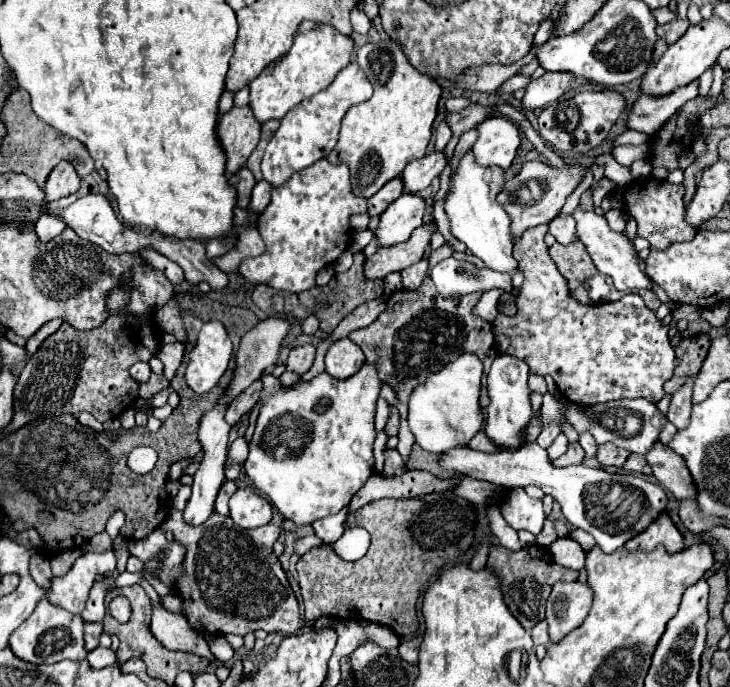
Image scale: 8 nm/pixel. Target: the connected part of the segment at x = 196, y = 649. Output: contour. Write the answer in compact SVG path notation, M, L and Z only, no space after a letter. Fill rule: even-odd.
M146 581L140 582L145 592L150 594L150 598L154 598L154 614L152 614L152 634L168 648L168 650L190 650L194 654L206 656L210 662L218 662L210 648L208 642L204 638L204 634L196 628L192 628L192 624L182 616L182 614L174 614L168 612L166 608L160 606L158 602L158 594L156 590Z

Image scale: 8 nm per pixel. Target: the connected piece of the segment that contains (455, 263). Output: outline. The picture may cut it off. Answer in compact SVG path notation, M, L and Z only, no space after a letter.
M446 258L436 264L430 272L432 282L436 284L438 292L446 298L466 296L472 292L488 292L492 288L510 290L512 276L504 272L496 272L490 268L478 268L468 260L454 260Z

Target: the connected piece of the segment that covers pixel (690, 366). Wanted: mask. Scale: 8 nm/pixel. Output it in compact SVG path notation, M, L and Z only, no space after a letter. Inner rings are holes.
M698 332L698 338L694 342L686 344L686 352L682 356L682 360L676 362L676 374L678 376L696 376L696 372L700 372L704 358L708 356L710 350L710 336Z

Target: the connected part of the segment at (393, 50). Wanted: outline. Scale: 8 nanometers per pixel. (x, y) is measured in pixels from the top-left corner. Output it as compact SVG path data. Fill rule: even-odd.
M386 38L378 44L364 44L356 62L374 86L370 100L352 106L344 120L334 162L348 164L352 172L352 190L364 198L376 194L388 180L402 174L406 164L426 154L432 138L432 124L438 116L442 88L430 76L420 74L406 58L398 40Z

